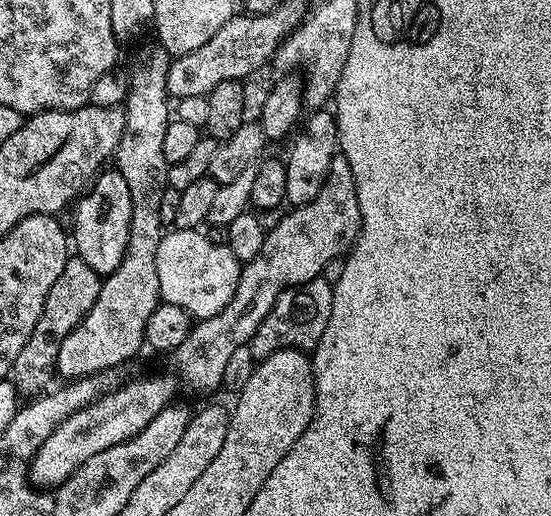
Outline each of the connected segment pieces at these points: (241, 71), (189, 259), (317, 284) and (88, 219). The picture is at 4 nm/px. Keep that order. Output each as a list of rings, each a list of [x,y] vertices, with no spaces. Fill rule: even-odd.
[[[271,12],[265,16],[251,14],[233,14],[210,38],[210,42],[202,42],[198,50],[190,50],[190,54],[177,56],[168,65],[168,95],[172,98],[182,96],[207,96],[218,82],[227,80],[245,81],[271,58],[280,44],[280,39],[287,37],[290,28],[284,25],[280,14]]]
[[[176,228],[161,235],[158,242],[158,286],[163,303],[182,306],[197,321],[210,318],[234,298],[242,262],[234,258],[227,244],[215,244],[203,231]]]
[[[324,278],[287,288],[282,294],[278,294],[270,314],[262,318],[262,326],[254,330],[252,341],[247,344],[248,349],[252,351],[252,357],[259,362],[283,348],[315,349],[326,330],[326,322],[330,322],[331,309],[332,284],[324,281]]]
[[[115,170],[101,171],[91,181],[87,191],[75,201],[76,221],[70,230],[75,255],[80,256],[82,262],[86,262],[102,278],[118,270],[126,254],[130,238],[131,209],[130,186],[126,186],[126,178],[122,178],[122,174]]]

